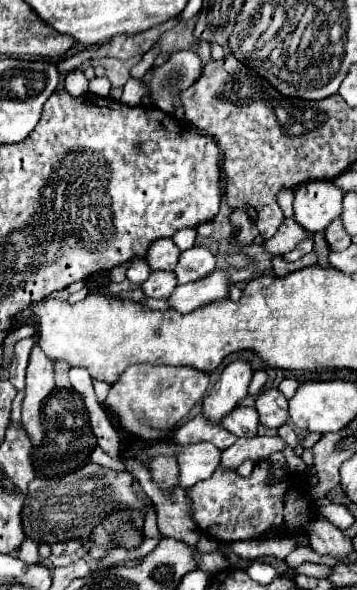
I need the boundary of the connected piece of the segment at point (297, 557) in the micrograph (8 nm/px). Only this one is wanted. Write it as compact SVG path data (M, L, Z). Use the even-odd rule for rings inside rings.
M300 545L296 550L291 552L287 558L286 562L290 567L296 567L304 562L314 562L320 564L326 564L328 566L335 566L338 564L334 558L330 558L330 556L320 556L310 547L310 545L303 546Z

